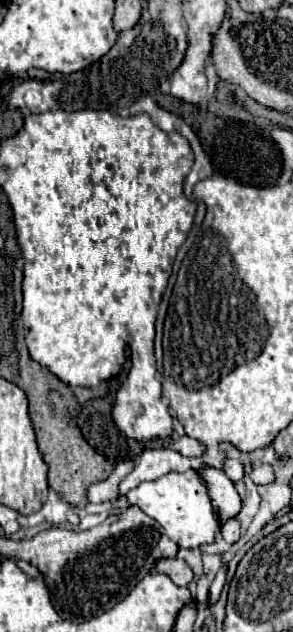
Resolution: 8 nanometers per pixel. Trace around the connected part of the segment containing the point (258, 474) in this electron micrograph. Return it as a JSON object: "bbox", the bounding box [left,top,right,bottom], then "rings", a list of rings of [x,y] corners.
{"bbox":[249,465,275,485],"rings":[[[269,465],[253,468],[249,476],[256,485],[266,485],[275,480],[273,469]]]}

